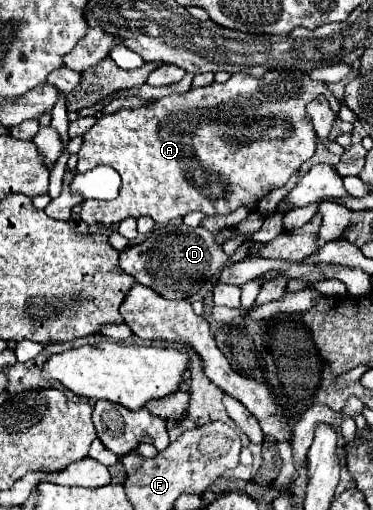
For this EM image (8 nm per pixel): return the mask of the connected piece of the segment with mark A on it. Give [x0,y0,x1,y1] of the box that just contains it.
[77,70,341,224]

